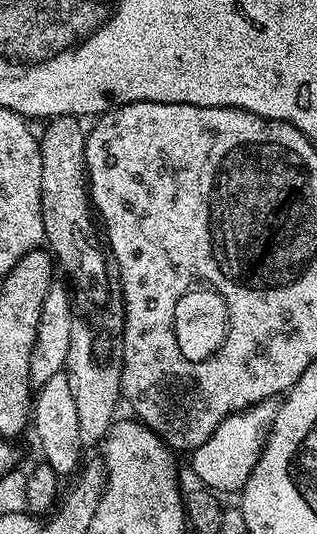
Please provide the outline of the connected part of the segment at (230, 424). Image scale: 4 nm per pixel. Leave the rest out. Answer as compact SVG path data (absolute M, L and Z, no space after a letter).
M267 401L258 403L255 407L247 407L245 411L239 411L220 421L220 425L216 425L216 433L212 433L204 445L192 452L197 482L215 493L241 492L260 457L262 446L266 444L270 426L274 423L275 410L275 404Z

